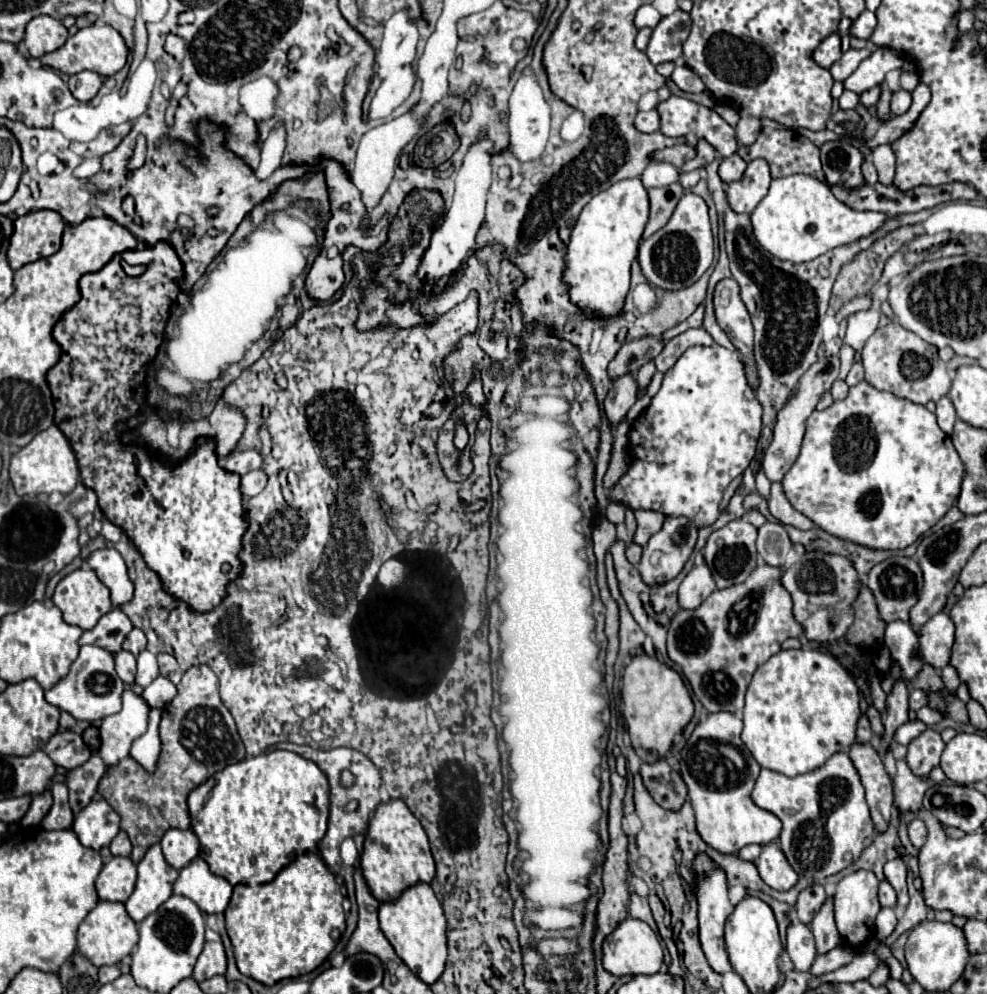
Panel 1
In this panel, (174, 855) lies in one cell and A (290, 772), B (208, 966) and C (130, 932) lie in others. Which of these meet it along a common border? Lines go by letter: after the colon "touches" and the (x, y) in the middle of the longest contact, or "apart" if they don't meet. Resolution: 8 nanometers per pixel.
A: touches (197, 839)
B: apart
C: apart

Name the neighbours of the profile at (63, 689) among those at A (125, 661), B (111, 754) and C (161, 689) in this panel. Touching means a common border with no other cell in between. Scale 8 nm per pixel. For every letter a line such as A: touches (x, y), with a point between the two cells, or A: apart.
A: touches (117, 673)
B: touches (121, 705)
C: apart

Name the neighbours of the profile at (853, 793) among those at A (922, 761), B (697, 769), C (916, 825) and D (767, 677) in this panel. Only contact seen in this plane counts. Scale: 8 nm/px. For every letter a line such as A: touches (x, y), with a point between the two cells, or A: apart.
A: apart
B: touches (765, 809)
C: apart
D: touches (801, 773)

